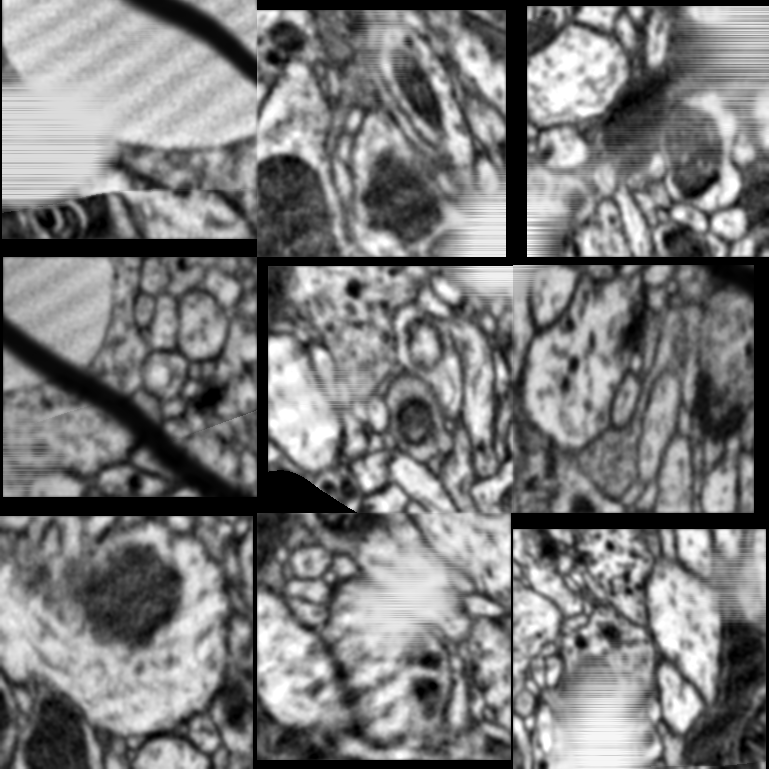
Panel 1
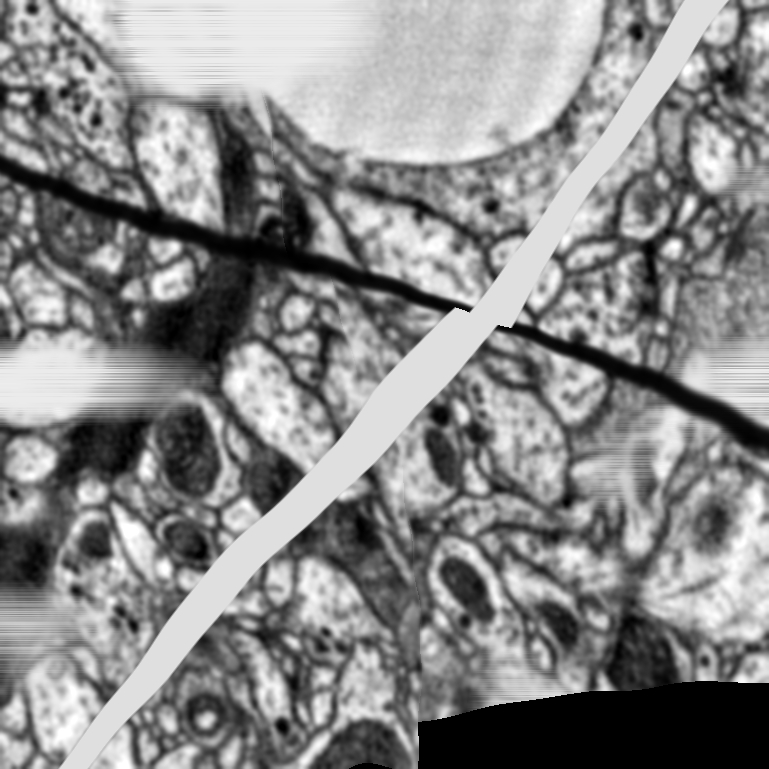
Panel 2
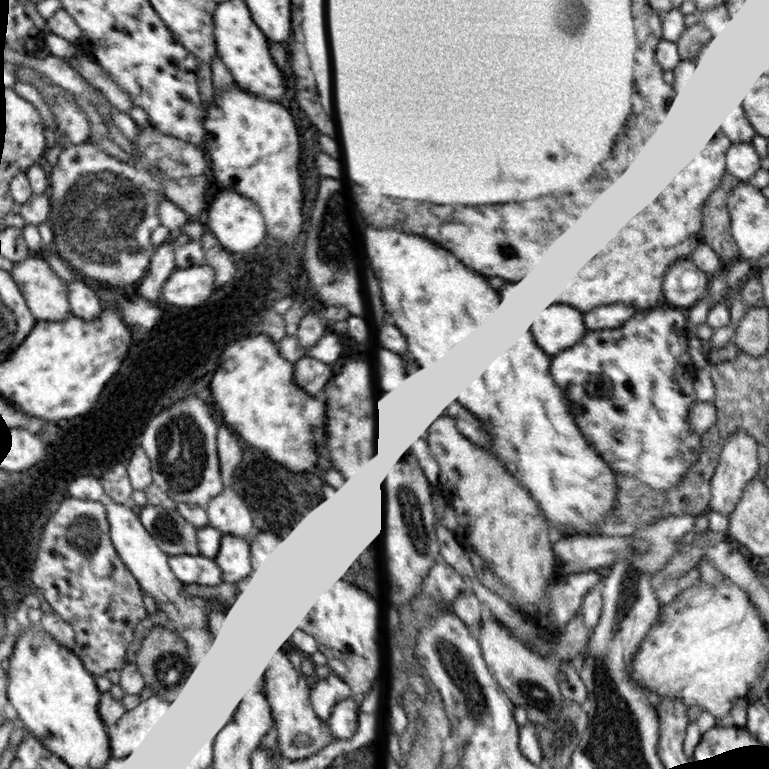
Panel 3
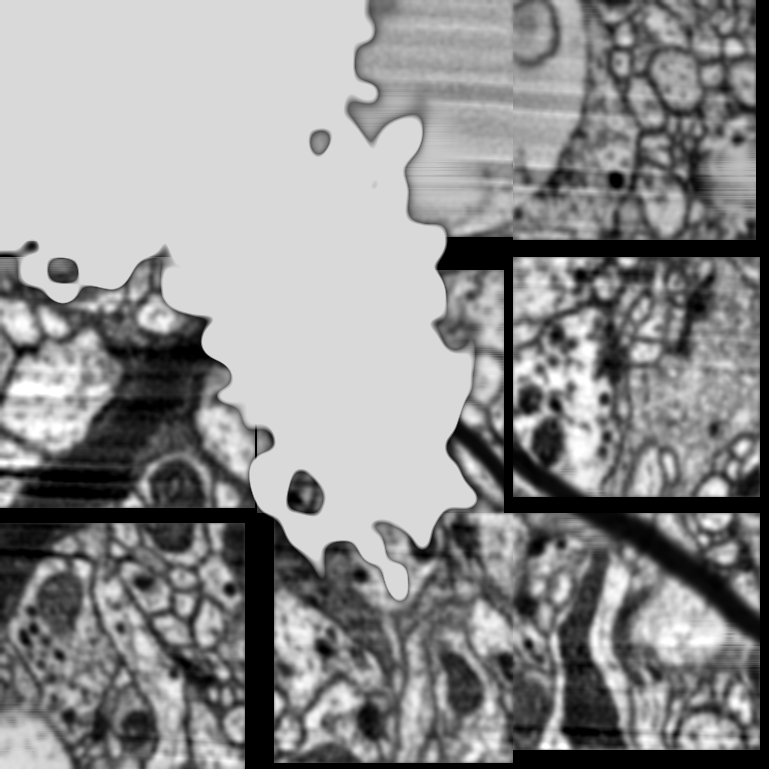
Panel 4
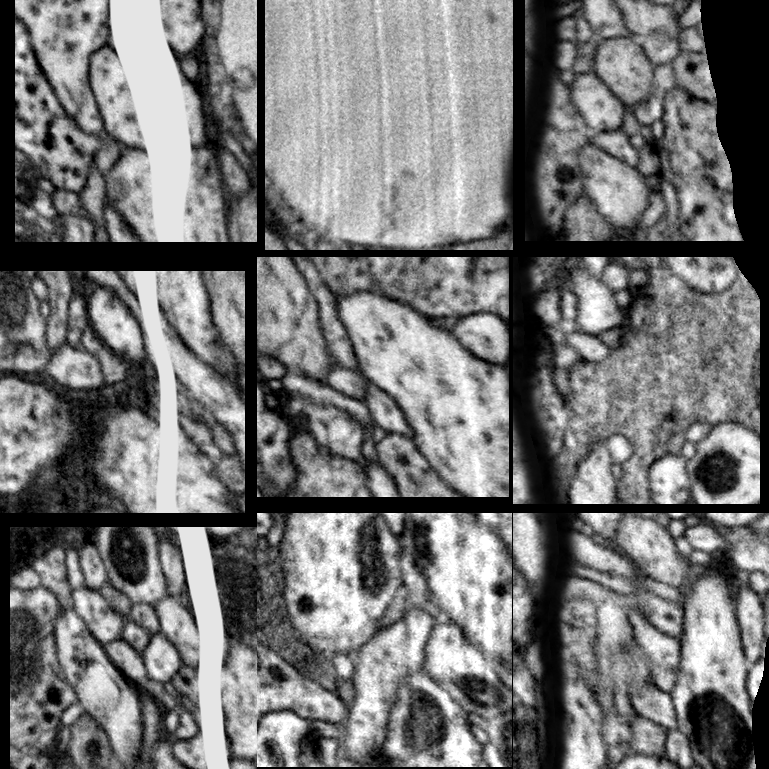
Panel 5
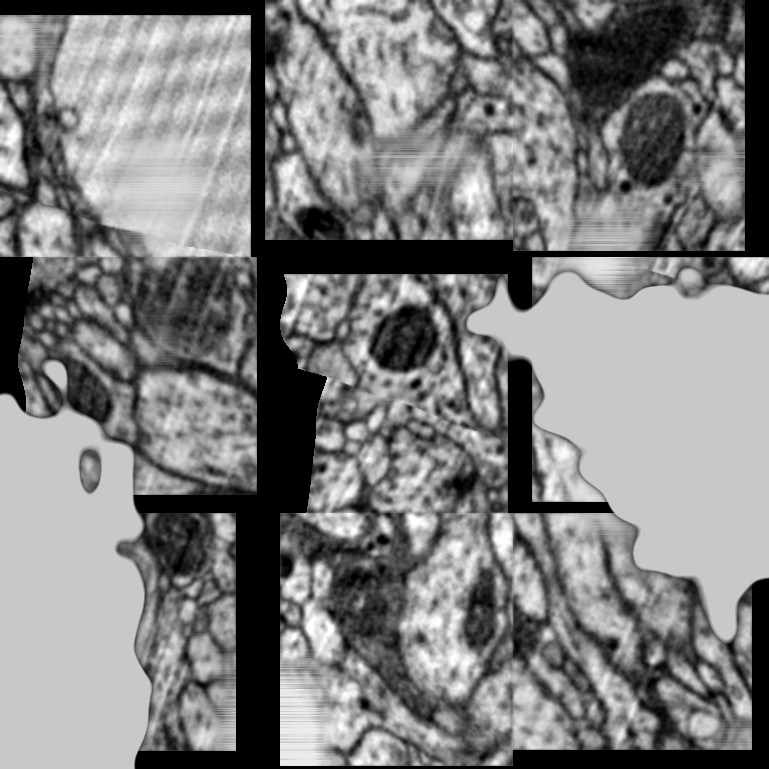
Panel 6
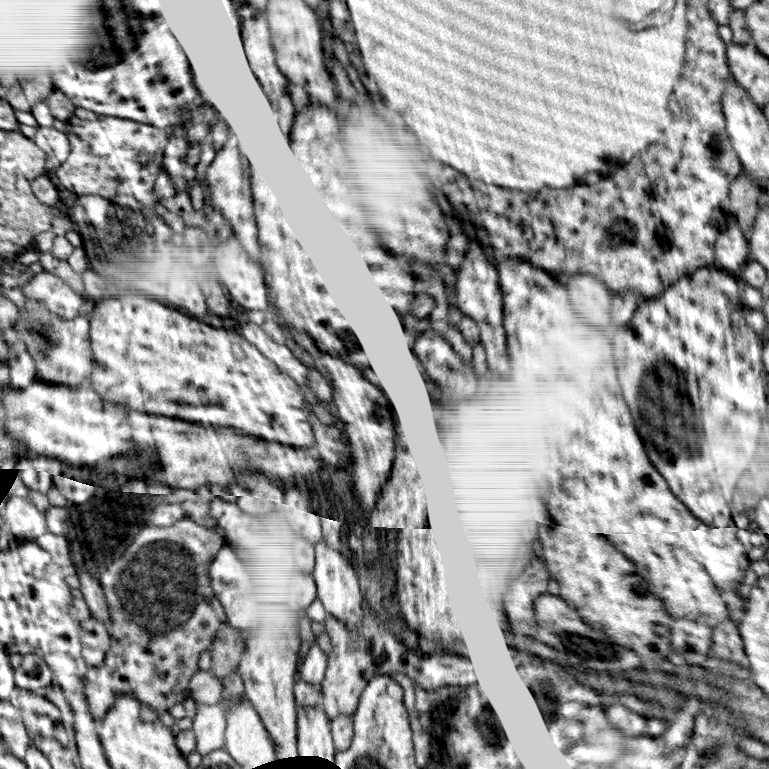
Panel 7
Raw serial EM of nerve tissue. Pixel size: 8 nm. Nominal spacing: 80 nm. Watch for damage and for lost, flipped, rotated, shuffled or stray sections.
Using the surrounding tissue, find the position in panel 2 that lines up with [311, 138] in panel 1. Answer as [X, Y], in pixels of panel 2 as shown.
[379, 700]

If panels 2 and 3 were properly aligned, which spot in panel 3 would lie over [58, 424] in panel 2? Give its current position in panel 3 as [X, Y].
[55, 418]

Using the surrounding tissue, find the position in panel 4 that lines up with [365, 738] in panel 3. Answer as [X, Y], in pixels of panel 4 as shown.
[304, 741]

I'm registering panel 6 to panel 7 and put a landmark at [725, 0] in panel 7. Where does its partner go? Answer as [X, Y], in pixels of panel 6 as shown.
[189, 600]

